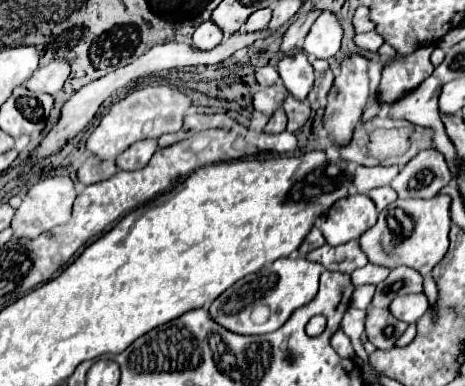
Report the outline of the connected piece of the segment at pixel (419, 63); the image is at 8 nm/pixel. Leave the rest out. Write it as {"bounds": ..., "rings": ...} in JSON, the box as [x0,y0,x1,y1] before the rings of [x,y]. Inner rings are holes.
{"bounds":[377,41,437,105],"rings":[[[431,41],[429,45],[419,45],[411,55],[399,55],[387,63],[377,87],[377,99],[383,105],[393,105],[393,101],[399,101],[405,93],[417,89],[417,85],[421,85],[435,69],[429,61],[435,47],[437,43]]]}

